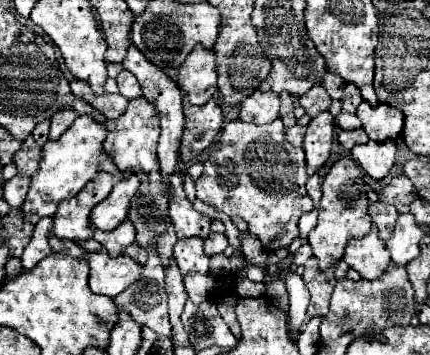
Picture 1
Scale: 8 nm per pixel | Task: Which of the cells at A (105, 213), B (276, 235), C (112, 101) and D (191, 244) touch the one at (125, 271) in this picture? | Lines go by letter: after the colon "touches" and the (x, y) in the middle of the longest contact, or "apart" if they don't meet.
A: apart
B: apart
C: apart
D: apart

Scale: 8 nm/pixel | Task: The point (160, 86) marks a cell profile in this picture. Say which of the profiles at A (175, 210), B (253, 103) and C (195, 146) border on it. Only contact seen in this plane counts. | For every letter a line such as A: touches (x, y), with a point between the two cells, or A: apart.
A: touches (172, 173)
B: apart
C: touches (183, 131)

